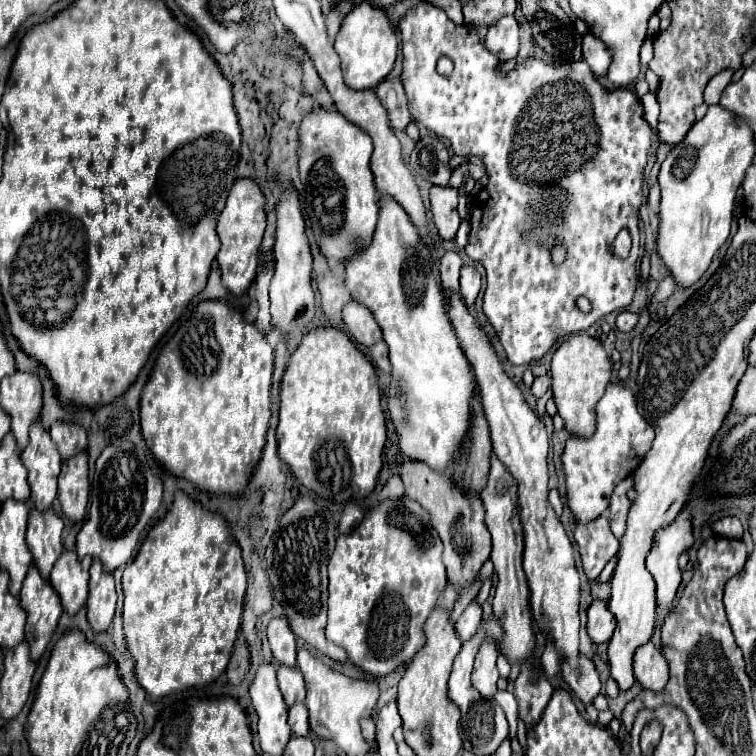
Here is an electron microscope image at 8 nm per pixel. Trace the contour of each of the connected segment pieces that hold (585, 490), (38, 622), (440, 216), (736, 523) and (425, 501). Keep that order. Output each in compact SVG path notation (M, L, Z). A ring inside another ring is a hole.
M610 383L606 387L604 397L598 401L596 413L596 433L590 439L570 437L562 455L568 507L578 523L594 521L608 509L614 487L634 473L654 441L652 425L648 425L648 421L638 413L632 389L622 383Z
M34 565L28 569L28 575L24 579L20 605L28 613L26 641L30 645L30 657L32 661L38 661L46 651L64 609L52 585L40 577Z
M432 185L430 189L430 211L438 235L444 241L452 241L460 227L458 217L458 191L452 187Z
M722 517L712 527L718 535L722 535L726 539L742 539L742 535L744 535L744 527L738 517Z
M402 459L400 469L406 497L418 501L424 511L430 515L430 523L440 533L444 541L444 563L448 569L448 581L452 585L460 585L460 595L470 589L470 585L478 579L478 573L486 559L490 559L490 531L484 523L484 505L478 497L460 497L456 489L452 489L452 481L446 479L442 471L432 471L428 465L418 461Z

